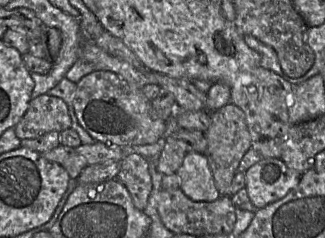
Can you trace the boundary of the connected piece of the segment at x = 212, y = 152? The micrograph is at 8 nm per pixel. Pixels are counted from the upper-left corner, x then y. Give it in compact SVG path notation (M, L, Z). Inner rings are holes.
M232 102L211 112L210 117L210 125L203 132L207 140L204 155L208 160L219 193L221 196L227 196L241 160L252 146L251 136L247 128L245 113Z

